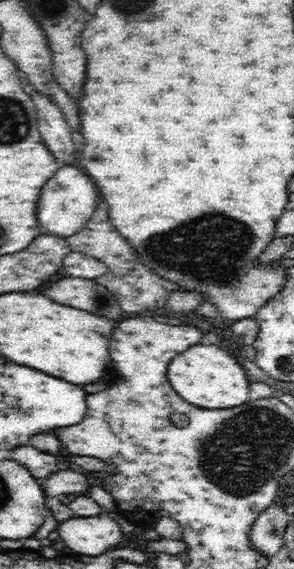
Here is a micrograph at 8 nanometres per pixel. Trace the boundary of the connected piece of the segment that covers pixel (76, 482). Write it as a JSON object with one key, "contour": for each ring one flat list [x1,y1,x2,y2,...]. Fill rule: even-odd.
{"contour":[[71,469,66,471,57,470,51,477,42,484,47,500,57,499,59,495,69,495,71,493,83,493,91,489,95,484,81,473,76,473]]}

